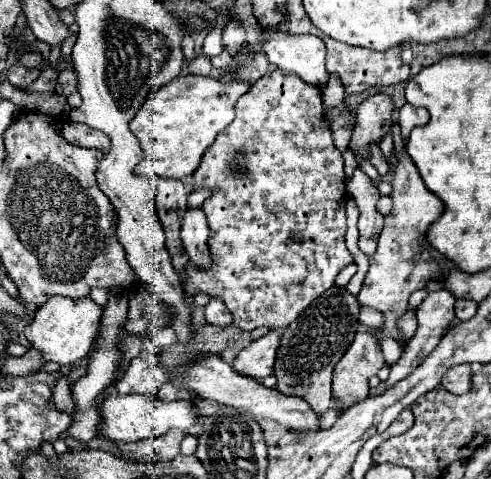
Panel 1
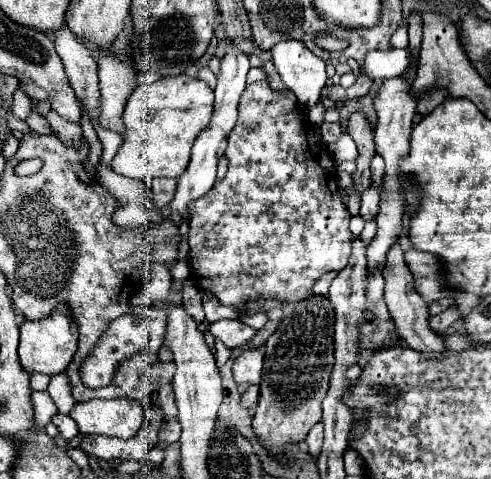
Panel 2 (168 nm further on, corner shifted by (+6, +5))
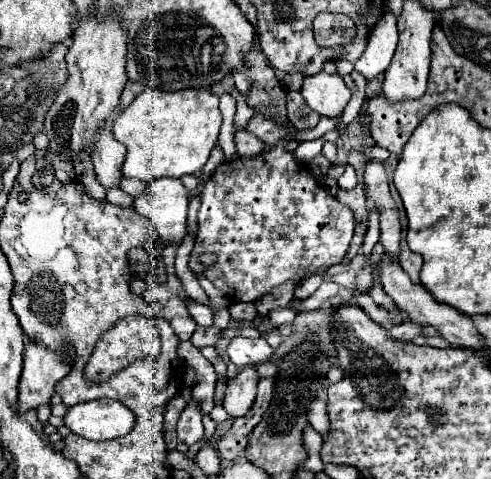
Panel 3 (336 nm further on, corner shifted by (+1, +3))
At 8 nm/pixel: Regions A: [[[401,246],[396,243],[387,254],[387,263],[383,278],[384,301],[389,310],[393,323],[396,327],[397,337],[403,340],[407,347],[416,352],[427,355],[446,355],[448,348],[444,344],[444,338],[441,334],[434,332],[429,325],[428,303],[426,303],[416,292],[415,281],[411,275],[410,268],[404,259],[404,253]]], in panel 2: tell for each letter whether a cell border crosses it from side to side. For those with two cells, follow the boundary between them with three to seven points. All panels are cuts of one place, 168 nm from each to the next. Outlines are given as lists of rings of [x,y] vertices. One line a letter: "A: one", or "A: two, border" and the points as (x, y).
A: one

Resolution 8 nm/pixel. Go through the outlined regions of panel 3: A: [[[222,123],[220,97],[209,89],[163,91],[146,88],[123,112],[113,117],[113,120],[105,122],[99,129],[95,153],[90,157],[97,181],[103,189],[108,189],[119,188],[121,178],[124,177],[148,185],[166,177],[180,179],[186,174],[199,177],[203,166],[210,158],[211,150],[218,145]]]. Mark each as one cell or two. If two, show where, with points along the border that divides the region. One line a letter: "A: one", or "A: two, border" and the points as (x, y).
A: two, border (112, 120), (112, 135), (123, 146), (125, 151), (121, 164), (123, 177)

